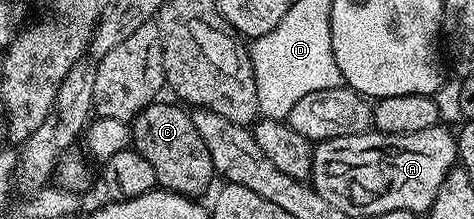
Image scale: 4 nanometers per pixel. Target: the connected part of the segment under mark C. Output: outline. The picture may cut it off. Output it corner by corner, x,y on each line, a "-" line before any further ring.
159,99
136,114
132,122
132,148
148,159
161,188
198,199
216,181
212,155
208,155
208,147
204,147
204,139
200,139
200,131
196,131
190,113
181,104
173,104

